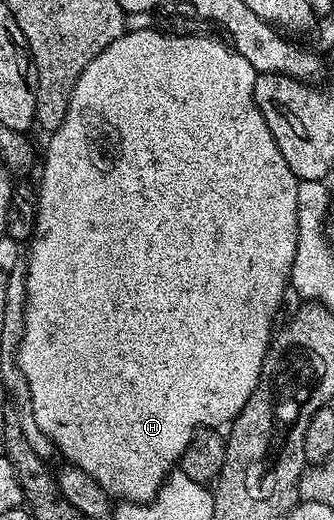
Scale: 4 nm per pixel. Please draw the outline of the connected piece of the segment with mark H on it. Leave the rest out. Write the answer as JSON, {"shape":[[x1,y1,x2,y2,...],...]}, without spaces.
{"shape":[[157,27,148,30,136,30,135,32,125,31,120,38,116,38,80,74,76,86,70,95,68,112,64,114,64,122,55,132,49,133,46,144,46,157,41,157,42,177,38,180,38,200,36,199,36,211,34,213,34,235,29,241,30,257,25,257,26,264,26,286,27,300,26,313,24,314,23,338,19,342,17,366,23,371,27,378,30,390,29,411,33,413,36,426,39,427,51,441,59,453,66,455,65,459,74,464,84,474,98,483,99,488,107,496,118,502,129,502,132,504,147,504,154,498,162,488,162,483,175,471,185,448,193,440,199,429,217,429,220,424,229,425,244,410,248,398,258,385,258,379,262,373,262,363,266,360,266,354,270,351,272,333,275,331,274,319,278,316,278,307,282,299,288,293,290,282,290,271,294,269,296,258,296,242,298,241,298,219,296,218,296,190,299,179,292,174,288,162,284,162,284,154,276,146,276,138,272,138,272,130,264,122,260,110,254,101,254,67,243,58,240,53,235,52,233,47,221,44,218,40,209,40,206,34,197,36,172,36,169,32,159,30]]}

